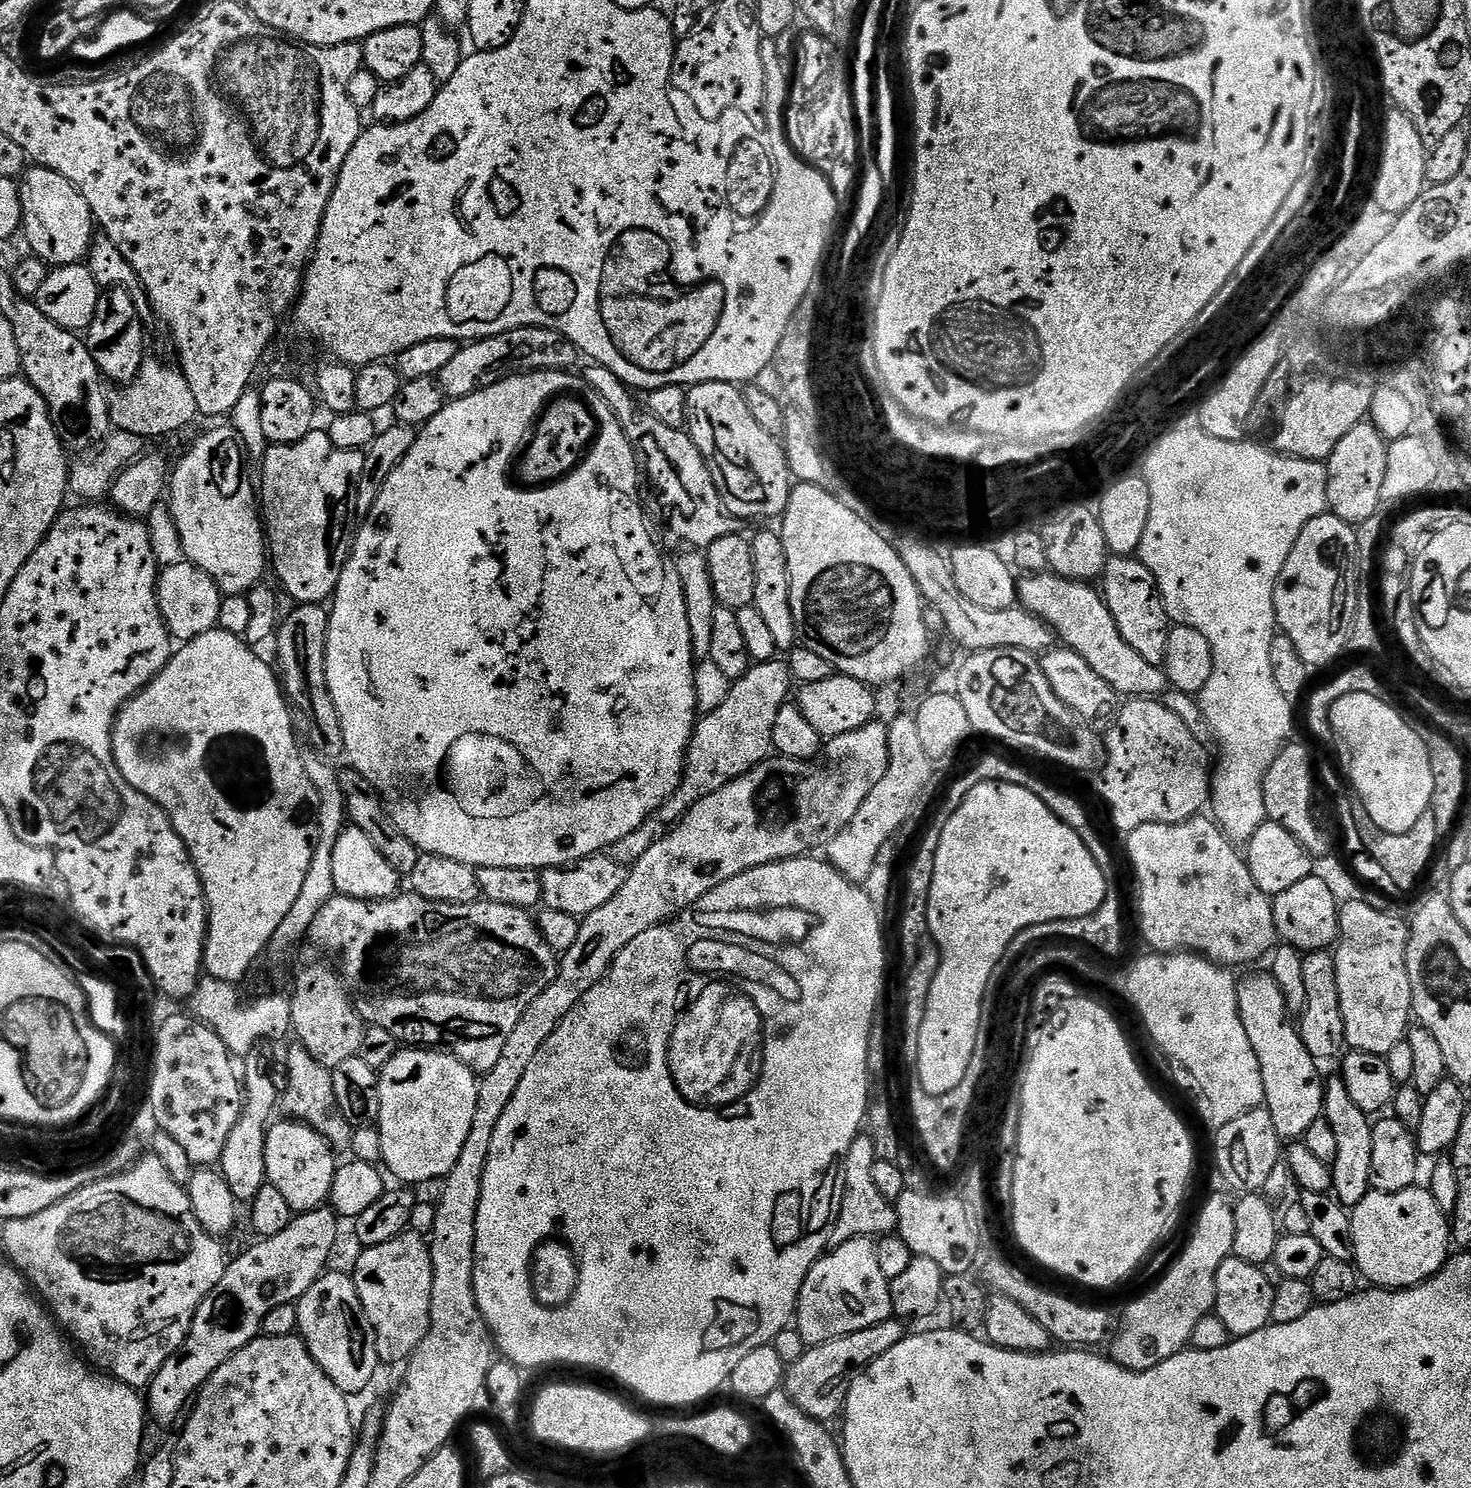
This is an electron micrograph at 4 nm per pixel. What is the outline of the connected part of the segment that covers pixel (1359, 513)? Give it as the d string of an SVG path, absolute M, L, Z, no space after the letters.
M1370 422L1354 426L1326 461L1328 470L1328 512L1342 522L1358 526L1382 508L1382 482L1386 477L1389 441Z

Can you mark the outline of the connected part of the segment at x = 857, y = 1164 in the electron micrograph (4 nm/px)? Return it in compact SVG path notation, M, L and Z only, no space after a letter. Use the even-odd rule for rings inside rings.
M868 1134L856 1136L842 1165L842 1206L838 1210L836 1224L832 1227L831 1243L833 1245L850 1242L859 1236L869 1238L891 1236L897 1231L896 1205L883 1196L874 1182L876 1161L877 1156L871 1136Z

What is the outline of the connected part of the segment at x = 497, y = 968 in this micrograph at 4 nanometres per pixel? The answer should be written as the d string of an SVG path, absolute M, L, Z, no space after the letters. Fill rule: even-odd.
M411 890L401 891L388 900L359 900L337 894L330 902L326 902L326 906L322 906L322 910L318 910L318 918L314 918L307 939L313 940L318 947L329 948L334 955L340 956L338 971L365 1025L382 1026L382 1030L390 1030L390 1034L394 1034L394 1038L404 1046L443 1046L477 1074L494 1070L498 1057L510 1039L510 1033L518 1026L518 1018L522 1018L522 1014L526 1014L526 1006L530 1006L530 1002L534 1002L534 998L541 996L550 986L550 982L554 982L558 967L557 953L553 952L546 938L542 938L539 923L531 911L514 906L502 906L498 902L490 902L483 898L469 904L447 904L430 902Z

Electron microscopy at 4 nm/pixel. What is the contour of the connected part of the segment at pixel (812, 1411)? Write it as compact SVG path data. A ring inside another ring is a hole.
M889 1318L878 1322L878 1326L870 1326L866 1330L858 1330L858 1334L846 1334L842 1338L834 1338L825 1344L813 1344L794 1362L786 1372L786 1387L790 1398L810 1418L821 1422L829 1422L841 1415L844 1399L848 1397L848 1391L857 1375L864 1371L869 1364L886 1350L898 1346L906 1335L905 1321L899 1318Z

